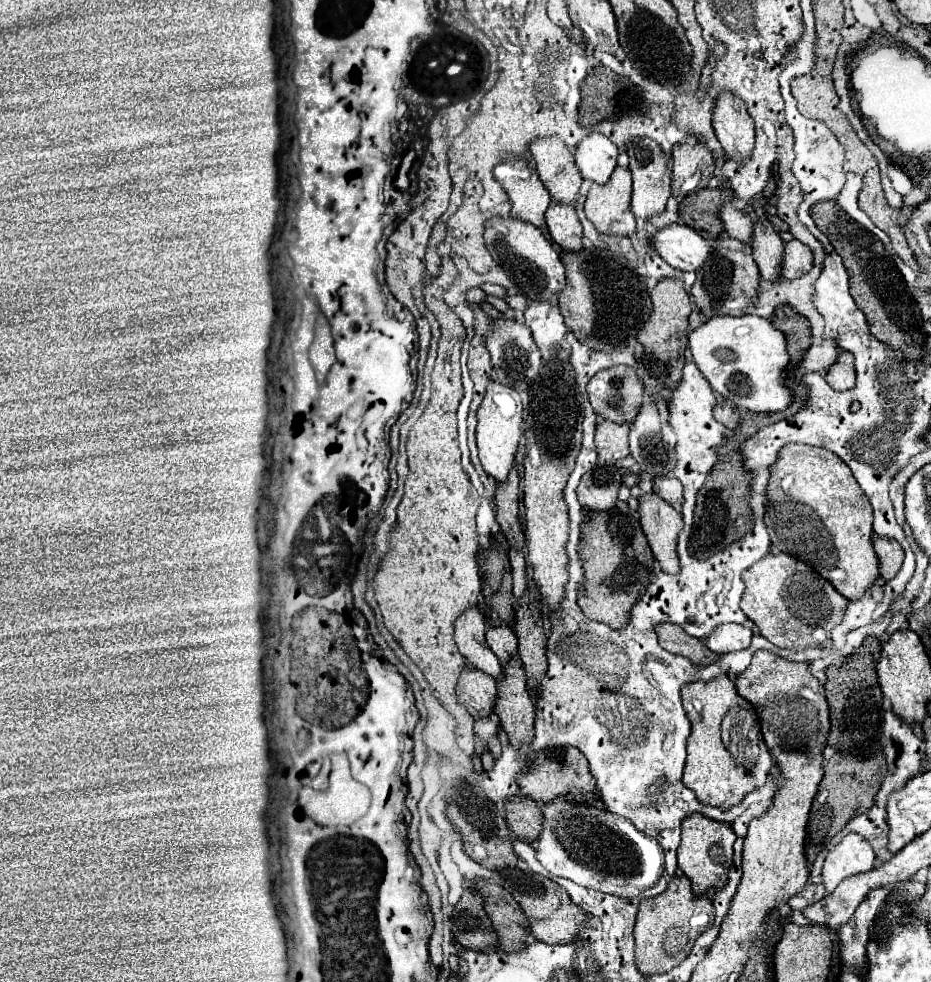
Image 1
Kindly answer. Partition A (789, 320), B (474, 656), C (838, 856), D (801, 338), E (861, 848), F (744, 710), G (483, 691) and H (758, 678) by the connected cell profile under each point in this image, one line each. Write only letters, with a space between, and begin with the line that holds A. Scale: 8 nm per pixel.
A D
B
C E
F
G
H

